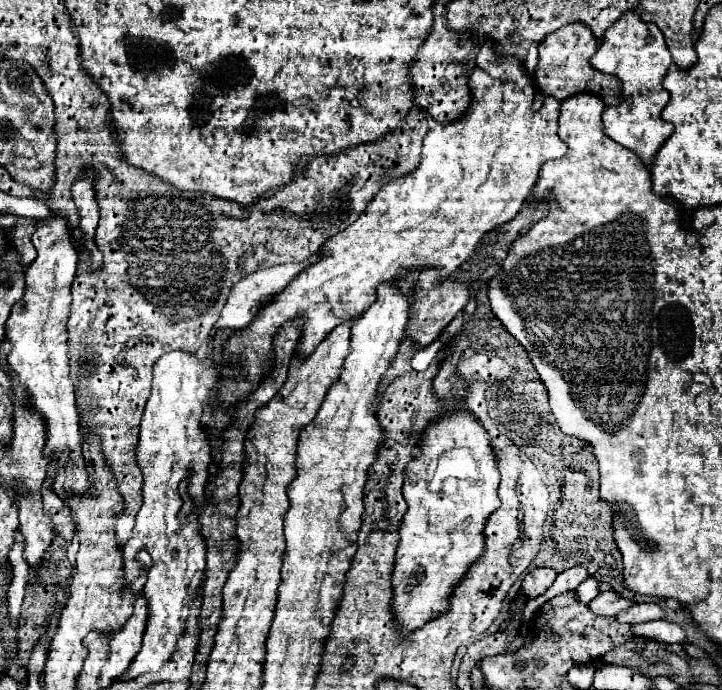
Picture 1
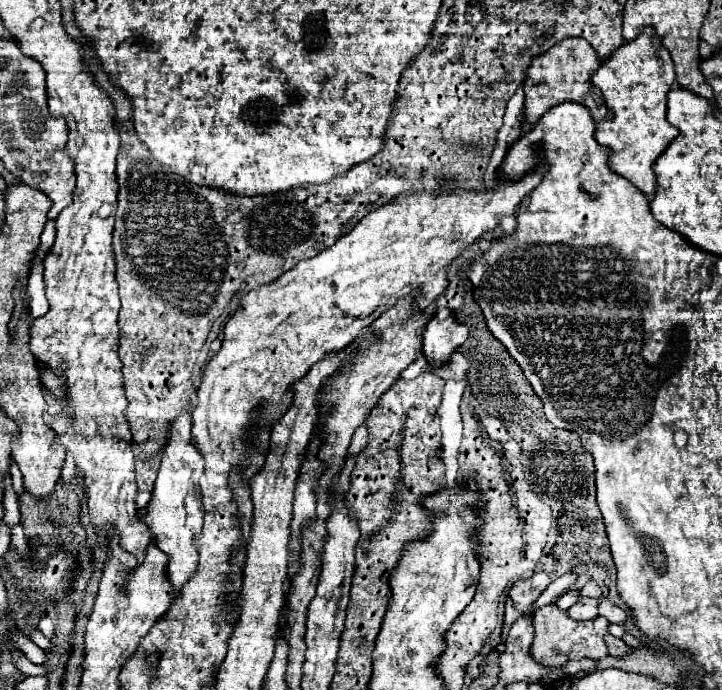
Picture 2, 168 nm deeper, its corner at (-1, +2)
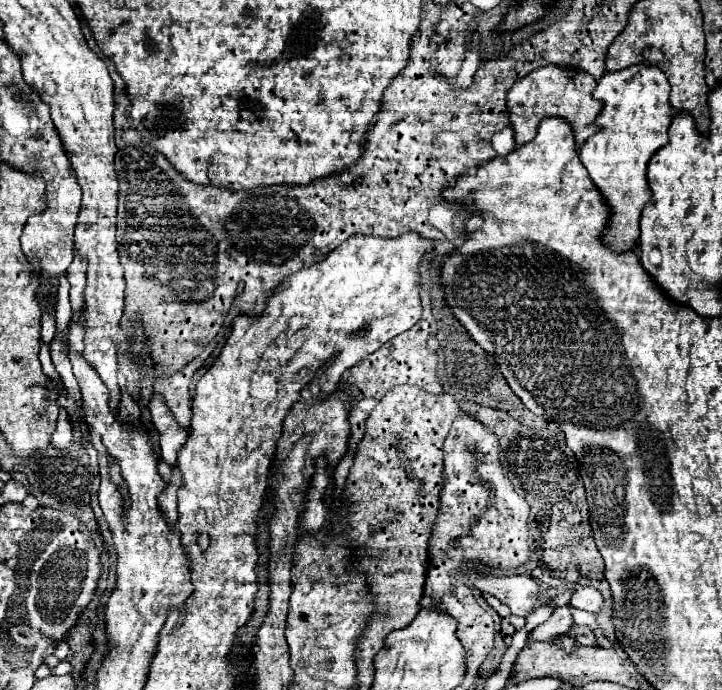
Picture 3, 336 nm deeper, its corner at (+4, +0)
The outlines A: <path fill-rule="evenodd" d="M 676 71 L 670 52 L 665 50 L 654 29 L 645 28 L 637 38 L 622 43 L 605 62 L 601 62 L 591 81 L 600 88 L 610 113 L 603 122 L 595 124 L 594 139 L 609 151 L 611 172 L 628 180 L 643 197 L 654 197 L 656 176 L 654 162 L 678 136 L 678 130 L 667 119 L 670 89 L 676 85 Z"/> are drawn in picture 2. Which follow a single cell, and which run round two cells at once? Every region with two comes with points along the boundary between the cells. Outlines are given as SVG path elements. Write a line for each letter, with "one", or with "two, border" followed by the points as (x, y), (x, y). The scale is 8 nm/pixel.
A: one

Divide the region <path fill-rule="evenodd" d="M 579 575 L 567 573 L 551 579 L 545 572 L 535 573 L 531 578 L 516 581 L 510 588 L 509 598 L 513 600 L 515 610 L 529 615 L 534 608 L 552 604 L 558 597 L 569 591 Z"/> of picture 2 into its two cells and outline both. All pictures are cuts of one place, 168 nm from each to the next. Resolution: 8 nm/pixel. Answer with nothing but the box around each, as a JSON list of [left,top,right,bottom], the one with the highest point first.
[[508,572,551,615],[533,573,579,608]]

